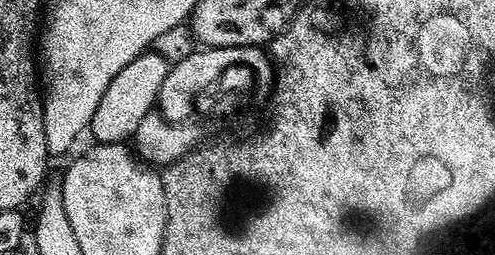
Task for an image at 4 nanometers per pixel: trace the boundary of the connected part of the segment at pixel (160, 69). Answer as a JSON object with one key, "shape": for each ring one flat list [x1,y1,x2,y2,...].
{"shape":[[146,50,135,62,127,62,115,78,111,78,111,86,103,90,103,98,99,98,99,106,95,106,95,118,91,118,88,135,98,144,125,144,132,141,135,130,139,130,139,122,154,111,157,95,163,86,163,78,167,78,170,61,164,60,157,50]]}

